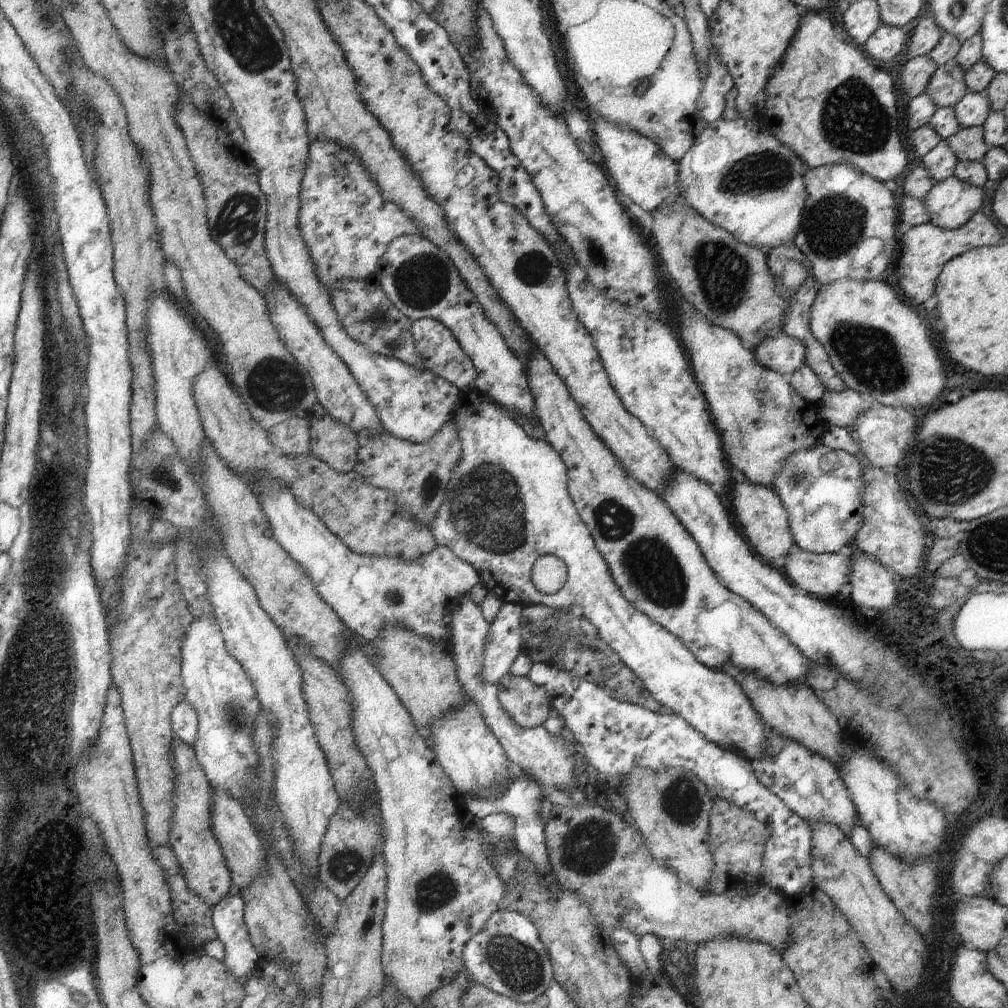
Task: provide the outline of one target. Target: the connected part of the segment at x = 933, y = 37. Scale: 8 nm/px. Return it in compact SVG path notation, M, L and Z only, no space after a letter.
M926 13L919 18L918 24L911 31L908 42L908 58L927 55L936 47L944 35L944 31L936 24L931 14Z

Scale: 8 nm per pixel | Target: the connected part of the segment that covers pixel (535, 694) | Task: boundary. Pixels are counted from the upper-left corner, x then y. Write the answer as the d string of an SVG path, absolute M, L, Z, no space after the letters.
M508 673L496 686L502 708L523 729L542 727L545 720L554 714L547 690L534 684L527 676L517 677Z

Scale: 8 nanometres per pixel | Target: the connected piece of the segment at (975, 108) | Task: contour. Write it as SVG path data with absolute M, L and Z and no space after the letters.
M967 92L953 107L962 127L983 126L991 113L991 106L983 93Z

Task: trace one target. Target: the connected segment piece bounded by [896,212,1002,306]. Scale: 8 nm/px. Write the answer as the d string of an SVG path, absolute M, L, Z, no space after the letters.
M976 213L968 222L957 229L941 229L931 222L911 227L898 240L900 258L898 260L898 274L900 274L900 288L903 296L910 300L913 306L922 304L930 296L935 294L935 286L942 267L952 258L960 256L973 248L982 246L994 246L1000 244L1002 234L1000 229L984 213Z

